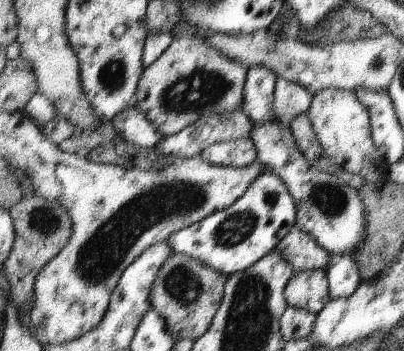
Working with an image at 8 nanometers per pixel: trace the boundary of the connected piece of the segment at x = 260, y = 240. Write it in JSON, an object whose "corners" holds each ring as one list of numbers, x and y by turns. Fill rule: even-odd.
{"corners":[[265,171,263,175,256,177,248,191,231,207,212,213,204,220,191,224,188,228,181,229,180,232,169,237,167,243,173,251,199,260,228,278,235,272,242,272,248,267,254,266,262,257,275,250,280,239,285,237,295,225,296,205,289,190,278,175]]}

